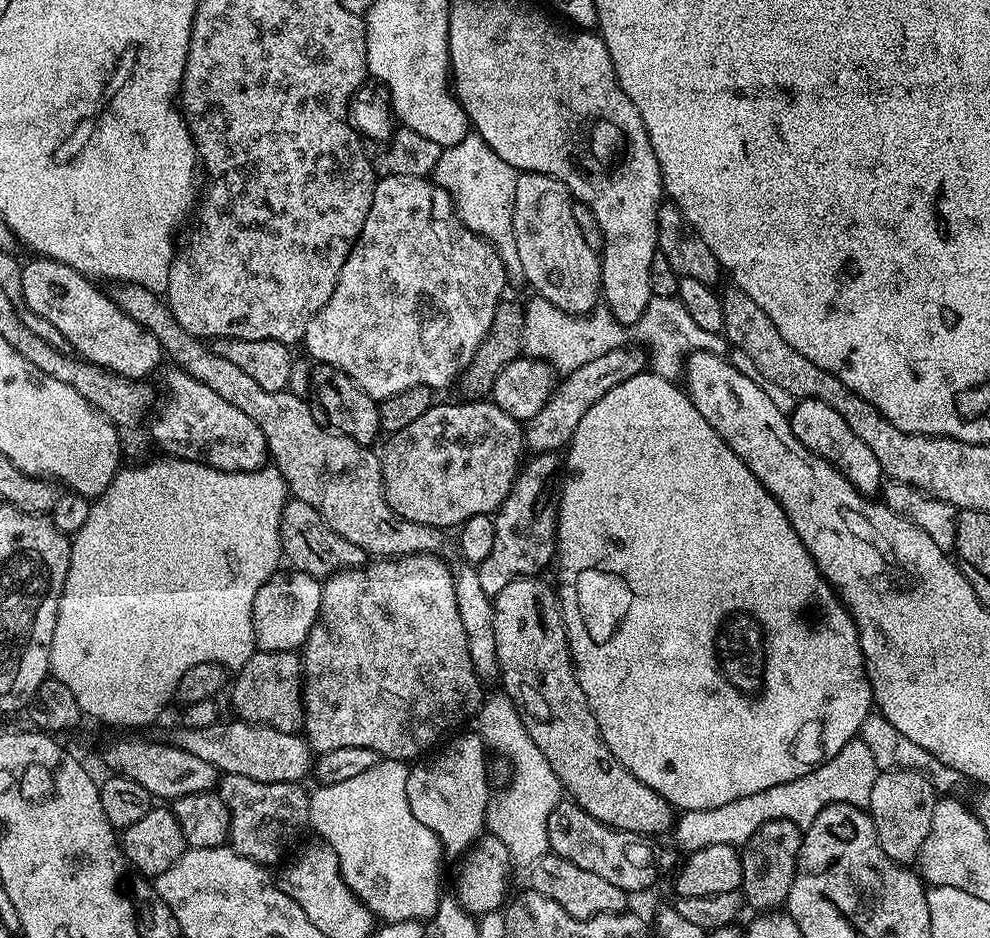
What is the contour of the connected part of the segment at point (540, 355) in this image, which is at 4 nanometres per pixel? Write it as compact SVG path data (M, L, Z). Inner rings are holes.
M679 295L653 296L646 310L635 317L636 325L633 328L624 329L616 320L619 319L607 310L570 316L548 300L532 298L532 301L524 304L523 351L534 360L544 360L557 373L567 374L578 370L578 366L586 366L586 362L593 358L602 358L602 354L610 354L615 348L625 347L629 343L627 340L636 339L648 347L646 356L651 371L676 382L683 377L685 363L692 353L724 354L730 348L721 333L702 330L702 326L696 325L694 318L690 318L690 313L686 311L686 306L682 306Z

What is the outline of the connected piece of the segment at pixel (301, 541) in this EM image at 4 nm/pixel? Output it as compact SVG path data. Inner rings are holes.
M292 498L285 504L282 510L282 522L280 523L280 551L283 559L288 560L293 569L305 572L317 578L327 578L340 572L343 568L359 568L365 563L366 553L362 546L354 546L354 542L346 542L310 506L310 502Z

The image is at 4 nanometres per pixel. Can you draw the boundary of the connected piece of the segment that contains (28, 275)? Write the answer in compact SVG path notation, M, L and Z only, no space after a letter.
M32 259L36 260L30 261L29 264L25 263L20 269L18 287L24 295L23 303L30 310L34 310L34 314L46 318L46 322L58 326L58 330L62 330L66 338L68 348L91 364L96 364L99 368L107 368L109 372L117 372L119 376L148 378L148 375L159 366L160 356L162 360L162 349L158 338L154 338L154 334L150 334L138 322L134 322L134 318L126 315L107 291L103 292L102 289L95 288L92 285L95 283L78 270L63 264L61 260Z

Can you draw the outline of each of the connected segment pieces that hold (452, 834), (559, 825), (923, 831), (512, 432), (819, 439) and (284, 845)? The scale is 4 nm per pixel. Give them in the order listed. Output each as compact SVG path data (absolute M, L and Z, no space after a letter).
M479 731L463 732L456 734L461 736L453 735L431 754L417 759L409 767L406 778L406 798L410 802L414 818L418 818L422 826L434 830L434 834L440 839L441 849L447 855L449 852L458 858L463 857L485 835L486 817L490 807L489 749Z
M561 799L560 804L550 810L550 820L546 822L546 838L551 855L566 858L566 862L574 862L574 866L582 866L582 870L590 870L590 874L606 878L606 882L618 886L623 892L644 892L656 880L656 852L648 845L651 843L645 837L635 832L620 832L617 828L598 822L598 818L586 814L586 810L573 804L571 799Z
M881 771L877 775L866 811L874 822L882 850L886 850L891 860L908 866L919 857L922 842L926 842L926 834L930 834L937 799L932 781L923 771Z
M487 399L464 400L460 404L433 403L422 418L410 422L406 430L398 430L387 437L388 445L380 456L386 502L402 518L415 524L449 530L468 519L487 517L495 513L510 494L516 474L526 456L524 429L521 421L510 418L506 410Z
M801 400L790 414L790 419L794 438L798 438L802 446L830 462L830 466L842 473L863 496L872 498L881 491L886 477L878 458L874 458L870 446L866 446L866 442L862 442L862 438L858 438L858 434L854 434L850 426L846 426L846 418L842 418L842 414L834 410L834 406L821 400Z
M242 774L221 775L218 795L224 799L230 814L228 840L238 854L265 866L273 866L280 855L295 842L303 828L309 827L309 793L300 789L299 783L254 782Z

